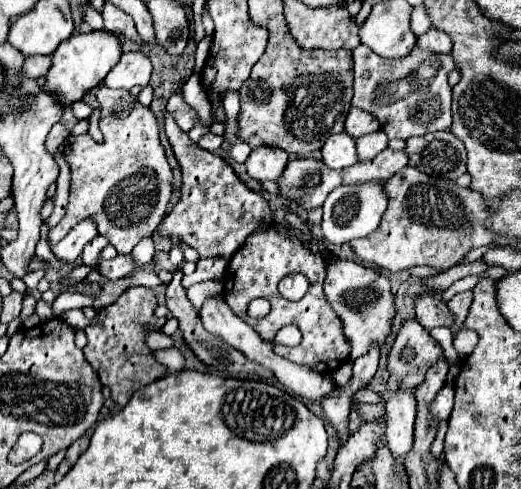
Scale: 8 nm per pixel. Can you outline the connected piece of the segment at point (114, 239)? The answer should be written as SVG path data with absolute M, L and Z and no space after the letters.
M134 101L132 109L124 117L100 117L98 127L102 131L102 141L96 141L92 135L84 133L74 137L68 147L68 153L64 153L64 159L70 165L72 175L70 197L66 215L54 229L50 229L48 237L52 243L58 243L64 235L68 235L68 231L76 223L80 223L82 219L92 219L98 225L98 233L108 237L108 241L116 247L118 253L126 255L136 247L140 239L150 237L162 221L172 195L172 169L166 161L164 149L158 139L156 117L148 107L142 107L138 101Z

